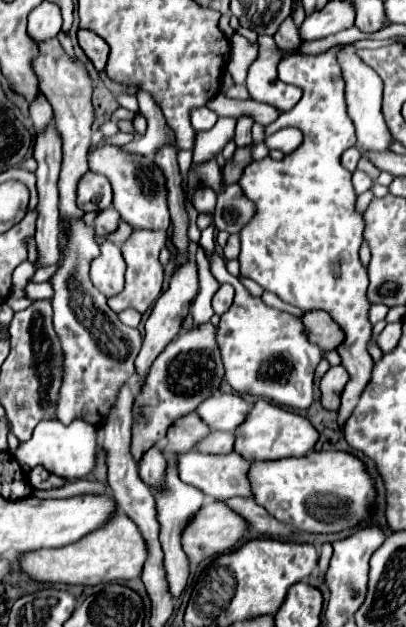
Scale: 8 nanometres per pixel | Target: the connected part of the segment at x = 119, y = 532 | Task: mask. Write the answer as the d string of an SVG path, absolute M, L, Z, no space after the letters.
M116 509L110 521L106 521L100 529L94 529L82 541L74 541L70 545L58 549L38 549L18 555L20 573L38 583L66 583L66 585L98 585L112 581L128 581L136 579L142 573L142 565L146 561L146 545L138 527Z

